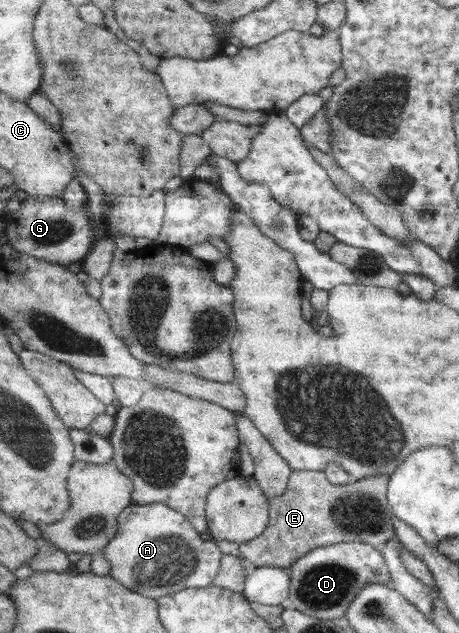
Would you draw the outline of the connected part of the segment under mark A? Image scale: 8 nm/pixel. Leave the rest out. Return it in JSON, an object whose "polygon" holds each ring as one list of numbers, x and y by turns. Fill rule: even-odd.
{"polygon":[[153,502,147,505,129,504,117,519,117,532,105,546,105,559,111,565,110,576,134,593,157,600,158,598,182,591,186,588,211,586,219,573,221,549,208,535,199,534,187,518,168,505]]}

